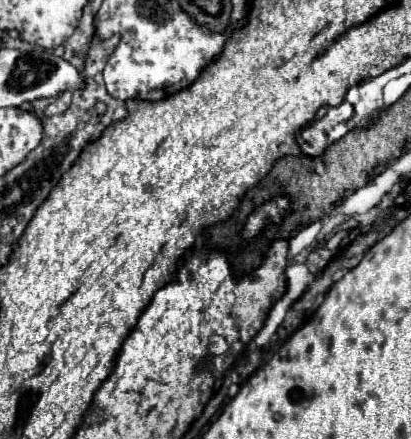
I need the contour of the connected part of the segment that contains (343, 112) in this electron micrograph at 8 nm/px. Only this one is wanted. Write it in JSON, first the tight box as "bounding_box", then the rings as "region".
{"bounding_box":[321,101,353,121],"region":[[[343,101],[343,103],[337,105],[337,107],[323,107],[321,113],[327,113],[327,119],[347,121],[347,119],[353,117],[353,107],[351,107],[347,101]]]}

